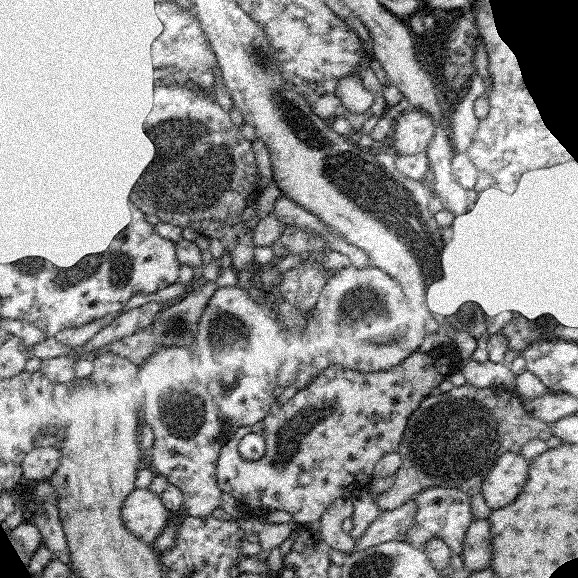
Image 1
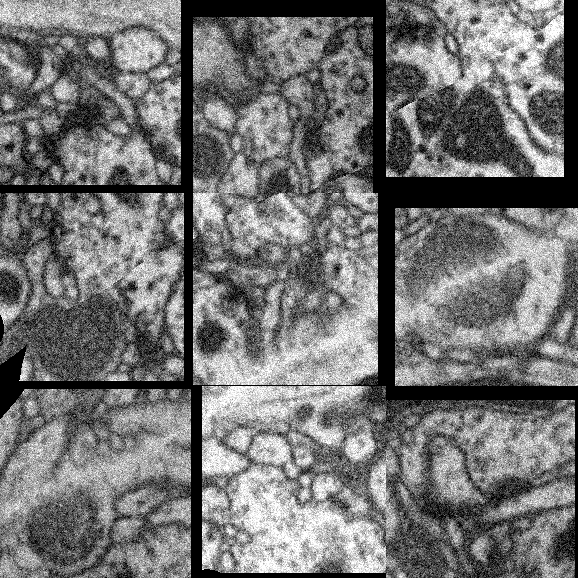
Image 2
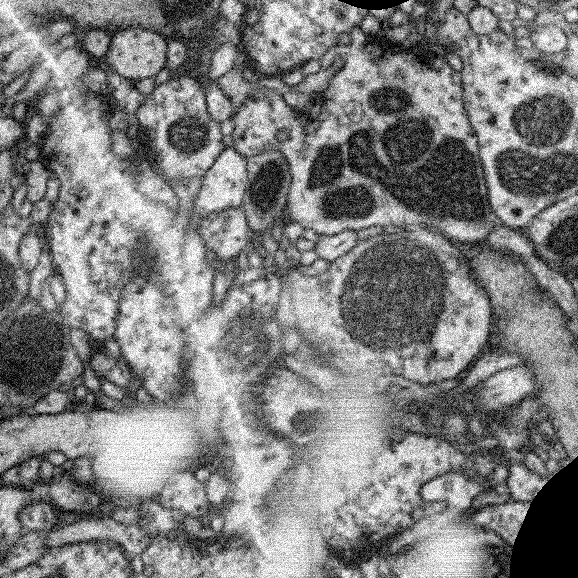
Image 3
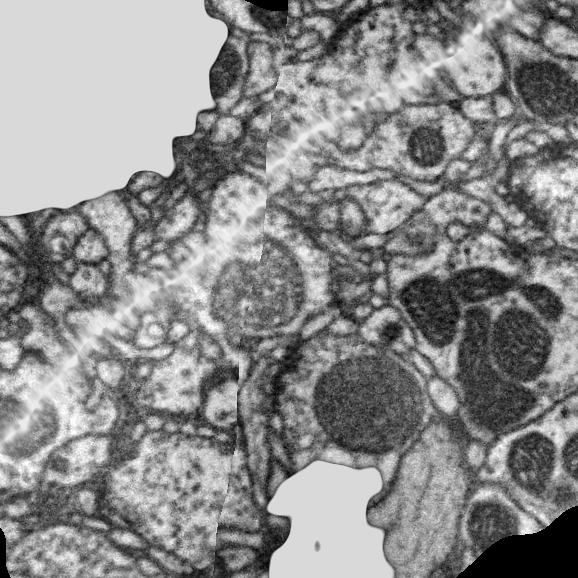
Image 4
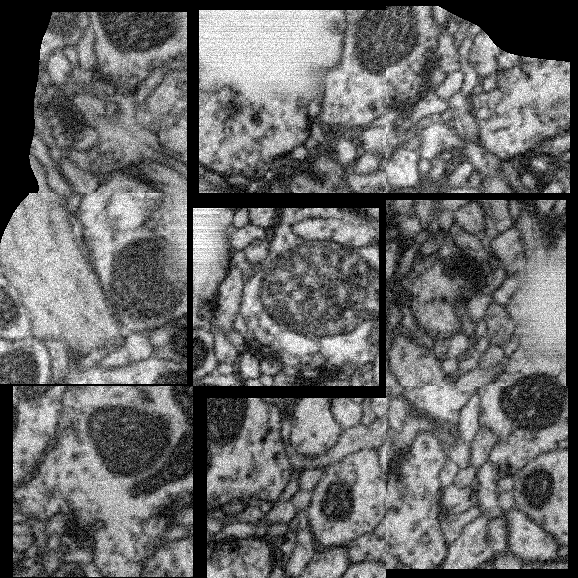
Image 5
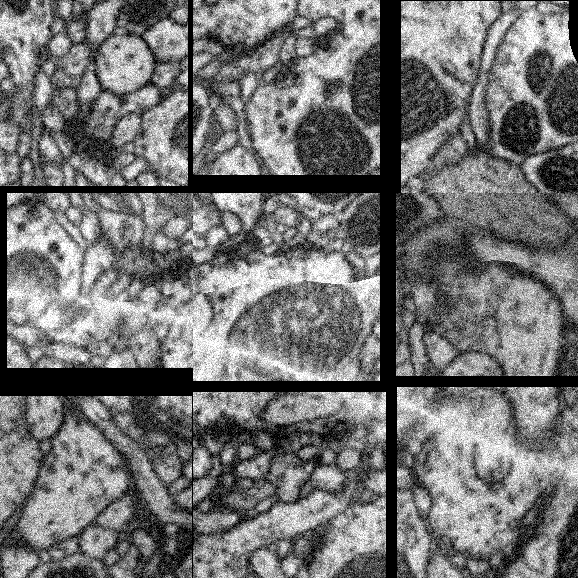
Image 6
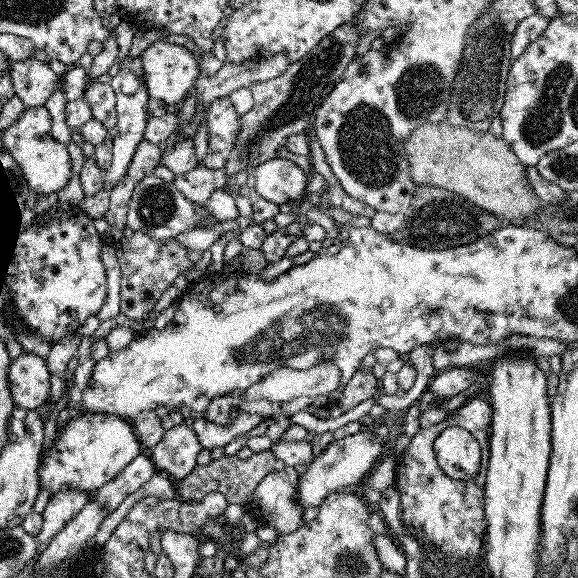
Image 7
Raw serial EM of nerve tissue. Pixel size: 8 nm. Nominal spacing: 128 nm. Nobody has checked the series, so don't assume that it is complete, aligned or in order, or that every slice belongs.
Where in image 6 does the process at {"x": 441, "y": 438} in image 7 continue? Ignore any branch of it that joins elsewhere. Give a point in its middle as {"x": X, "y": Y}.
{"x": 494, "y": 460}

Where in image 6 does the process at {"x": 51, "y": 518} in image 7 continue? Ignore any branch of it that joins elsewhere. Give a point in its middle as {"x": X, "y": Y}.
{"x": 97, "y": 543}

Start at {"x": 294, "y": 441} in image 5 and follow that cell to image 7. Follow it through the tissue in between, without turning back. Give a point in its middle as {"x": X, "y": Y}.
{"x": 279, "y": 180}

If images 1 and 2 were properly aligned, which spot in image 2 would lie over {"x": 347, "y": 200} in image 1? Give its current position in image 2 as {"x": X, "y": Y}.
{"x": 345, "y": 380}

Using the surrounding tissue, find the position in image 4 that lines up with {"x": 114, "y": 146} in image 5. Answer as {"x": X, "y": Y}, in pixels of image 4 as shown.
{"x": 276, "y": 525}

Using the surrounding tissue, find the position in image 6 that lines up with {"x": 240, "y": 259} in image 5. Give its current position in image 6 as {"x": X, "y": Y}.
{"x": 402, "y": 321}

